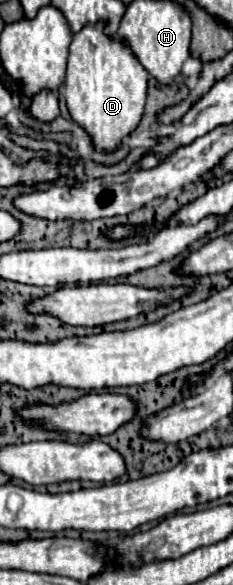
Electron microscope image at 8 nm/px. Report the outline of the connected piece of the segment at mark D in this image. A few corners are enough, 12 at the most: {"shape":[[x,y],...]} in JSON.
{"shape":[[106,21],[72,35],[70,115],[96,151],[140,123],[148,71]]}

